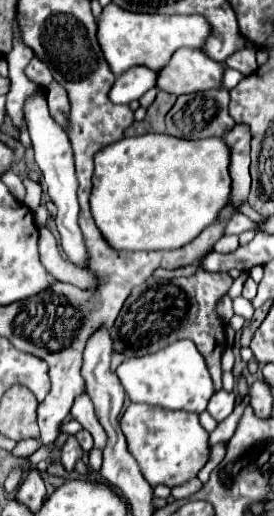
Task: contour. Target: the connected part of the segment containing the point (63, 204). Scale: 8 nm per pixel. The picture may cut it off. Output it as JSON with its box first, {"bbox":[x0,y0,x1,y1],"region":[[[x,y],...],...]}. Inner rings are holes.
{"bbox":[25,89,85,267],"region":[[[37,89],[25,99],[25,123],[31,135],[31,143],[35,149],[35,161],[43,173],[43,183],[47,187],[47,193],[51,201],[57,207],[57,229],[61,233],[61,247],[67,253],[69,261],[73,261],[79,267],[85,267],[85,243],[81,229],[77,225],[77,215],[79,215],[79,203],[77,203],[77,179],[75,179],[75,165],[73,165],[73,149],[69,147],[69,137],[65,129],[49,115],[49,105],[45,99],[43,89]]]}

